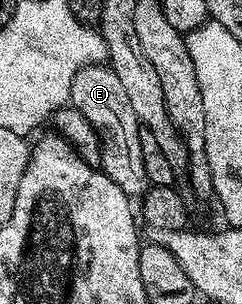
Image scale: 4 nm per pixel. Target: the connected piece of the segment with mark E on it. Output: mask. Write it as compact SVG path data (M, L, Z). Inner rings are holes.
M107 64L85 66L71 80L69 102L93 127L103 143L100 169L112 182L119 184L123 193L144 195L149 189L147 172L143 168L143 148L139 148L139 132L143 129L131 108L131 99L123 89L119 76Z

